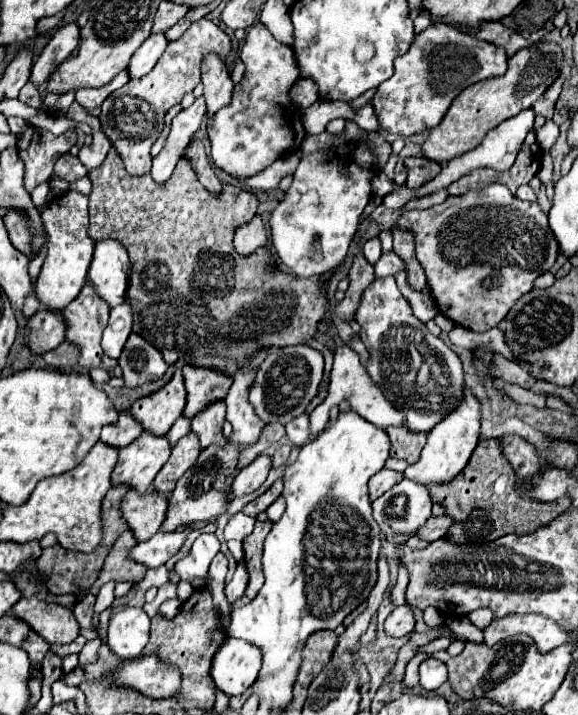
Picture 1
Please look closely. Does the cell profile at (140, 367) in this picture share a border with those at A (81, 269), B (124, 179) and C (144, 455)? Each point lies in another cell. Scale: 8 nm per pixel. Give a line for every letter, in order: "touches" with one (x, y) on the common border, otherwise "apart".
A: apart
B: touches (152, 346)
C: apart

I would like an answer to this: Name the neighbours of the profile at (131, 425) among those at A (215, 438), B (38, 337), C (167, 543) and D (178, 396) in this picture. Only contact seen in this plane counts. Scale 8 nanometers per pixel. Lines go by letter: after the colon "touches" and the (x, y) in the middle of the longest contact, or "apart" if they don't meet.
A: apart
B: apart
C: apart
D: touches (136, 420)

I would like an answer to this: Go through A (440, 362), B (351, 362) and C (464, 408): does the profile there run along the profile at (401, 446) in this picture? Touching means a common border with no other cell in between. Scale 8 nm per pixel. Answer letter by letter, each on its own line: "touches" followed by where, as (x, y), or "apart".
A: touches (415, 430)
B: touches (396, 426)
C: touches (421, 450)

